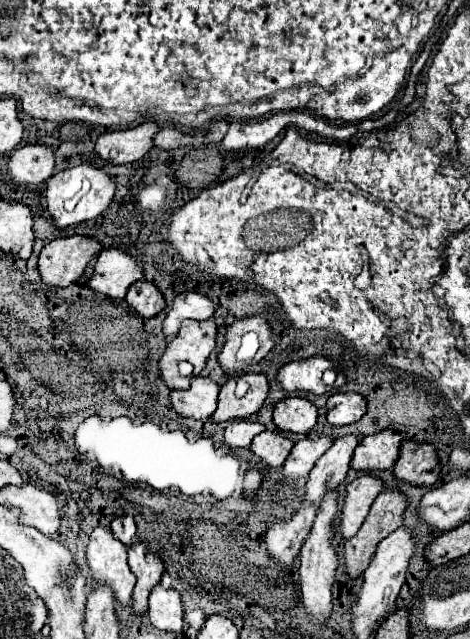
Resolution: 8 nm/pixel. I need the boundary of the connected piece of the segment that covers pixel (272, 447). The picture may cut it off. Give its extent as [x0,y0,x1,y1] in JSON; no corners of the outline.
[250,431,292,469]

